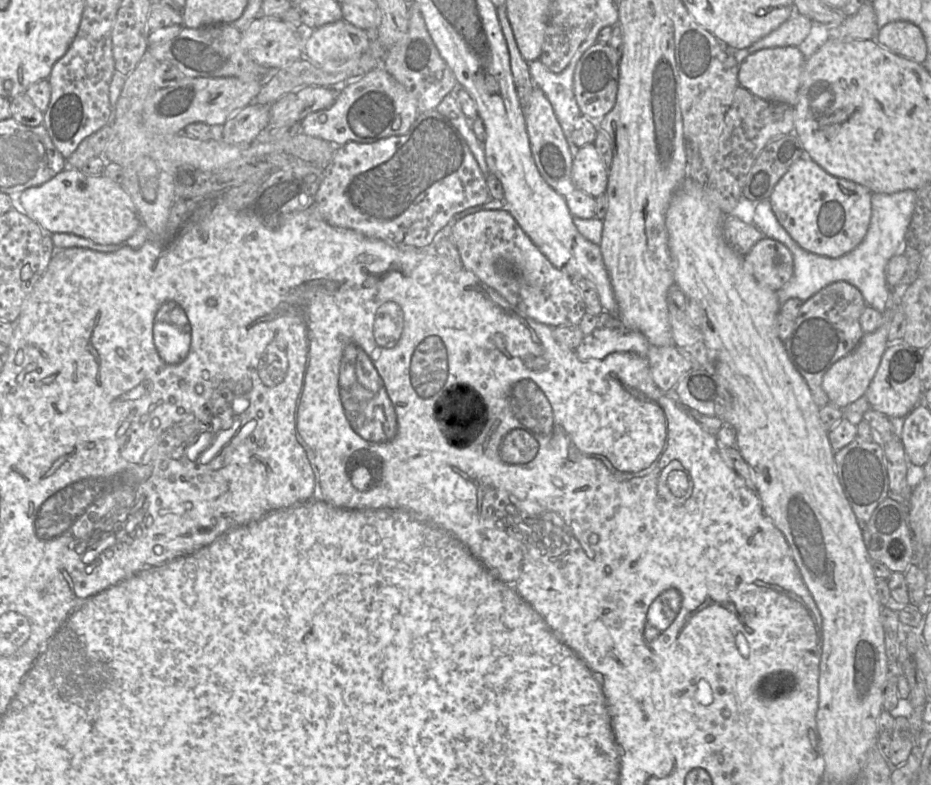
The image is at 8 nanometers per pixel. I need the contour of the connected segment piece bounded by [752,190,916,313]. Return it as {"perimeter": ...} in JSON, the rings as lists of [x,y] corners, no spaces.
{"perimeter":[[[904,190],[892,194],[872,193],[871,218],[864,239],[852,251],[839,258],[824,257],[800,247],[778,222],[769,199],[759,201],[755,208],[752,224],[765,237],[783,243],[791,251],[794,260],[792,278],[777,291],[779,303],[782,304],[789,298],[798,298],[804,302],[823,287],[837,281],[846,281],[861,292],[868,306],[882,313],[890,297],[885,268],[895,254],[904,255],[904,239],[911,222],[915,201],[914,190]]]}

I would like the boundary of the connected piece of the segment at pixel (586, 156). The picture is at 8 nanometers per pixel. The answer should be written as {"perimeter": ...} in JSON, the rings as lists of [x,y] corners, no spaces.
{"perimeter":[[[593,143],[575,148],[572,179],[577,189],[594,198],[606,192],[608,167]]]}

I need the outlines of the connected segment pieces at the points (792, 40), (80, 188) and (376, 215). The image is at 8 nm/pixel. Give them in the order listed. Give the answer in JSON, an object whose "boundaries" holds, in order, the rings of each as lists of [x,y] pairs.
{"boundaries":[[[[799,13],[794,14],[791,16],[787,21],[782,23],[777,29],[766,35],[765,37],[761,38],[754,44],[752,44],[748,49],[745,51],[737,51],[742,52],[742,59],[744,56],[749,54],[755,53],[759,50],[765,48],[773,48],[773,47],[786,47],[786,46],[799,46],[805,38],[810,33],[812,27],[812,20],[804,15]]],[[[68,164],[44,184],[28,188],[12,197],[15,209],[21,209],[51,234],[71,233],[98,244],[120,244],[141,225],[135,205],[121,184],[101,174],[85,174]]],[[[436,110],[420,112],[410,129],[403,135],[390,136],[372,143],[348,142],[336,147],[330,164],[323,172],[323,178],[315,196],[316,210],[325,221],[333,226],[352,229],[367,237],[386,241],[396,247],[424,248],[432,244],[438,231],[441,230],[455,214],[468,208],[484,204],[490,200],[495,200],[490,199],[486,177],[483,175],[465,138],[445,116]]]]}

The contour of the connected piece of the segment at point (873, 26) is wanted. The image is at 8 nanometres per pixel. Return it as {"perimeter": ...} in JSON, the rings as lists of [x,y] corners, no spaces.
{"perimeter":[[[865,2],[852,16],[829,31],[830,39],[868,40],[876,39],[878,33],[875,11],[872,2]]]}

